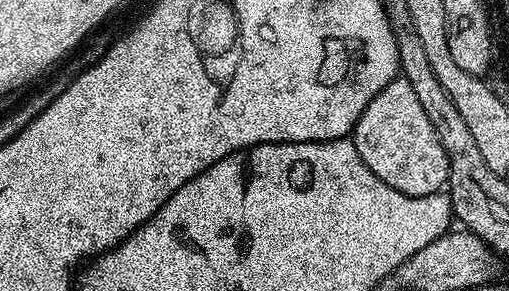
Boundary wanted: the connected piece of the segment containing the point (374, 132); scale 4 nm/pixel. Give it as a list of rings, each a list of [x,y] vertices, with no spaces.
[[[393,78],[363,110],[351,141],[371,172],[396,191],[409,196],[440,193],[449,181],[449,161],[411,82]]]

